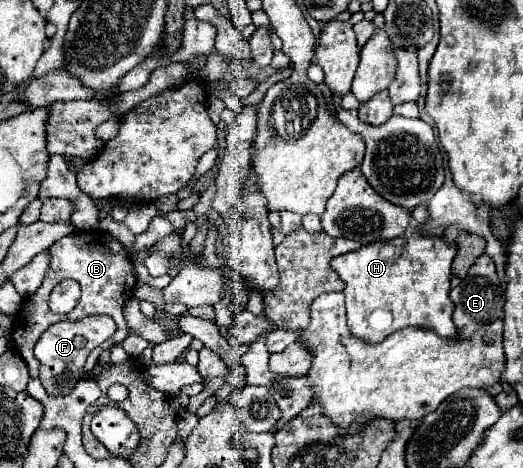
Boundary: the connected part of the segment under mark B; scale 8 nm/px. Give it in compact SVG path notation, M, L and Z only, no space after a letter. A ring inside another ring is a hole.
M91 230L91 232L73 232L73 234L85 234L89 236L89 246L51 246L49 254L51 254L51 262L49 262L49 270L45 272L43 284L41 288L29 296L29 320L25 320L25 326L29 326L29 350L25 350L25 362L29 366L29 376L37 378L39 376L39 362L33 356L33 346L37 344L37 340L41 338L41 334L59 320L69 320L69 318L85 318L89 314L111 314L115 324L117 324L117 332L103 342L97 350L93 350L93 354L89 354L87 362L85 362L85 372L91 372L93 366L97 364L97 358L103 350L111 348L117 342L123 342L127 338L127 322L123 318L123 306L125 302L133 296L133 288L137 286L137 278L135 278L135 266L131 262L131 256L127 252L127 248L111 238L109 246L97 246L97 234L101 234L99 230ZM65 278L73 278L81 284L81 298L77 302L77 306L69 312L69 314L55 314L49 310L49 294L51 290L57 286L57 282L65 280Z

